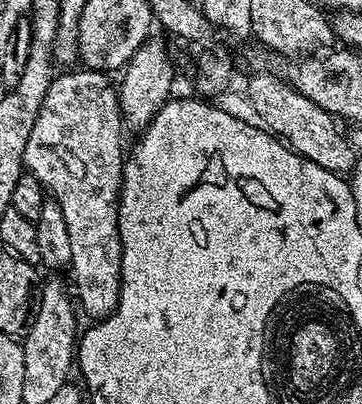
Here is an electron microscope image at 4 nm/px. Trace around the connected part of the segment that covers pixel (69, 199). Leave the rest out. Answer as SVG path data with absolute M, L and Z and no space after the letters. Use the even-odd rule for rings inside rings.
M75 70L64 71L67 72L64 76L56 75L45 94L44 104L25 145L23 166L30 176L37 178L37 182L49 193L50 199L59 203L61 214L65 214L69 246L73 250L69 265L69 273L75 279L73 292L82 315L84 312L85 315L92 316L92 321L98 322L119 307L123 257L119 237L119 191L123 185L125 125L119 109L119 94L113 80L111 84L112 77L105 72L71 71Z

